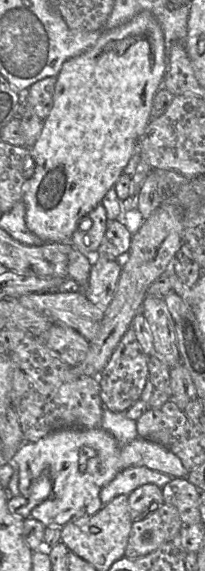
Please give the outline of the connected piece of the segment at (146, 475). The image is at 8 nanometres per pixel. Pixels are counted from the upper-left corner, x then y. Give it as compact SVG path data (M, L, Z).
M129 467L119 472L100 491L103 506L119 495L129 495L145 484L155 484L161 489L173 479L172 476L151 470L147 467Z

